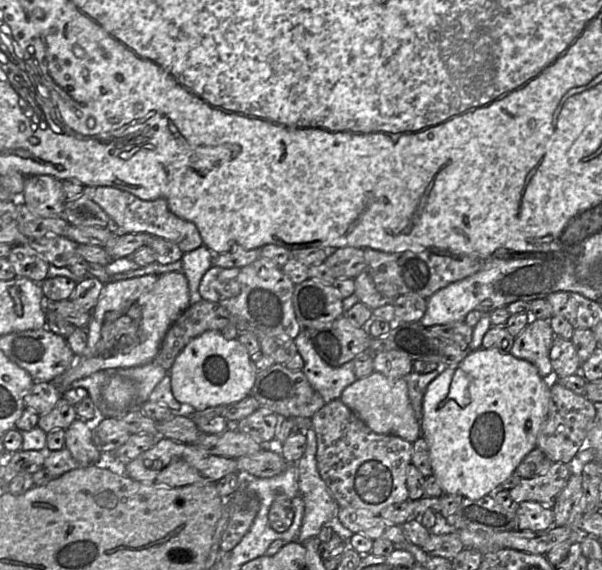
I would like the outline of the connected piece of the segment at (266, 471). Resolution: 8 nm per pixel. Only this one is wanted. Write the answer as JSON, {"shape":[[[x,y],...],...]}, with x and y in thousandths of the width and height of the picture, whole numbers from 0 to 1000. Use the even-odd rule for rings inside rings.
{"shape":[[[434,789],[392,805],[395,828],[410,828],[427,839],[450,839],[467,832],[478,818],[465,795]]]}

